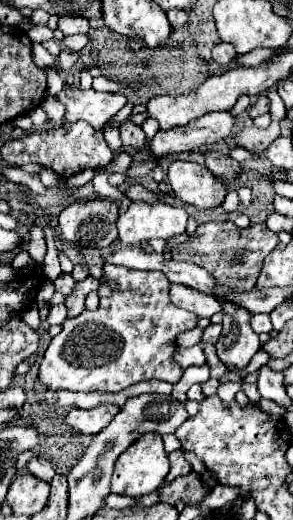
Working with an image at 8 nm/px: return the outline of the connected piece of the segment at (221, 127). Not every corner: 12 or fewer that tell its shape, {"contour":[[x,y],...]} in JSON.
{"contour":[[228,111],[158,131],[152,159],[196,151],[232,133]]}

